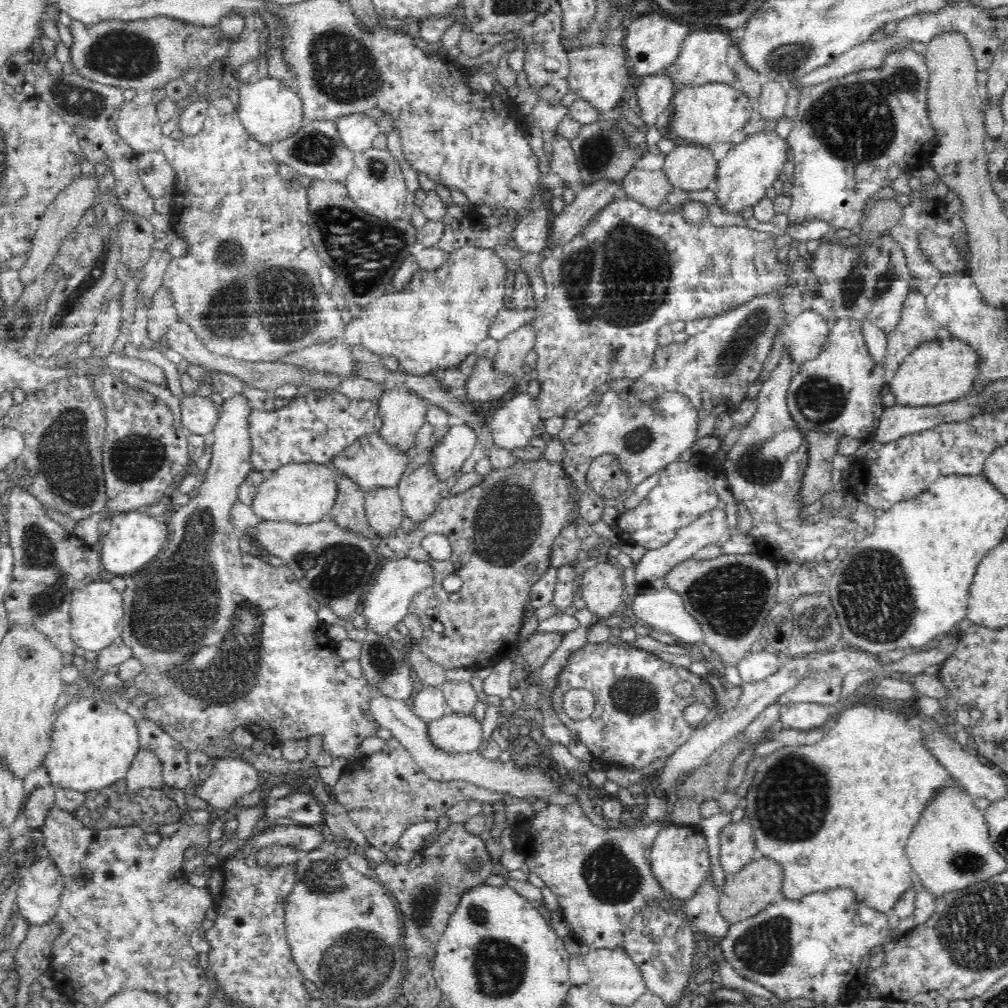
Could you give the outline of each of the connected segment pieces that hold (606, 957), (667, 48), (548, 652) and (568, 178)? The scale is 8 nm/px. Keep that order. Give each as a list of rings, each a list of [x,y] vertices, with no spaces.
[[[610,948],[591,949],[582,957],[589,970],[590,984],[602,1000],[627,1007],[634,1004],[647,991],[640,969],[629,958],[626,951]]]
[[[660,14],[641,15],[625,28],[624,46],[628,58],[629,68],[632,74],[639,80],[654,72],[664,72],[680,58],[684,38],[690,34],[690,26],[680,24],[674,20],[666,20]]]
[[[560,632],[546,634],[536,634],[531,642],[524,647],[518,648],[518,654],[533,669],[541,668],[556,650],[562,644],[564,635]]]
[[[555,133],[552,137],[552,162],[550,162],[550,172],[558,175],[562,179],[564,187],[570,188],[575,194],[582,191],[581,172],[578,169],[575,153],[571,148],[570,140],[566,140],[560,134]]]

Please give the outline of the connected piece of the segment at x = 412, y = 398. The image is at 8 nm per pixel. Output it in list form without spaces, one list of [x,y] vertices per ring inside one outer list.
[[[396,385],[384,391],[379,400],[384,428],[380,435],[398,449],[415,449],[416,434],[426,424],[426,414],[433,406],[406,385]]]

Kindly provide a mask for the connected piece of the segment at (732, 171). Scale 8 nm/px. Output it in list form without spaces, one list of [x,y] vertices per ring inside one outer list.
[[[775,130],[751,134],[742,144],[732,146],[726,158],[719,162],[717,179],[713,185],[720,208],[726,213],[737,214],[765,198],[767,190],[773,186],[783,172],[784,164],[791,158],[791,152],[788,140],[780,138]]]

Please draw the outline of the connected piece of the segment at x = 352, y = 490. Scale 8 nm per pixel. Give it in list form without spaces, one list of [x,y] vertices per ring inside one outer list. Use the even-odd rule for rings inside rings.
[[[334,466],[332,468],[335,473],[337,497],[329,517],[333,518],[338,525],[354,529],[370,537],[374,543],[378,542],[380,536],[370,528],[370,521],[366,515],[366,503],[364,502],[367,492],[348,475],[342,474]]]

